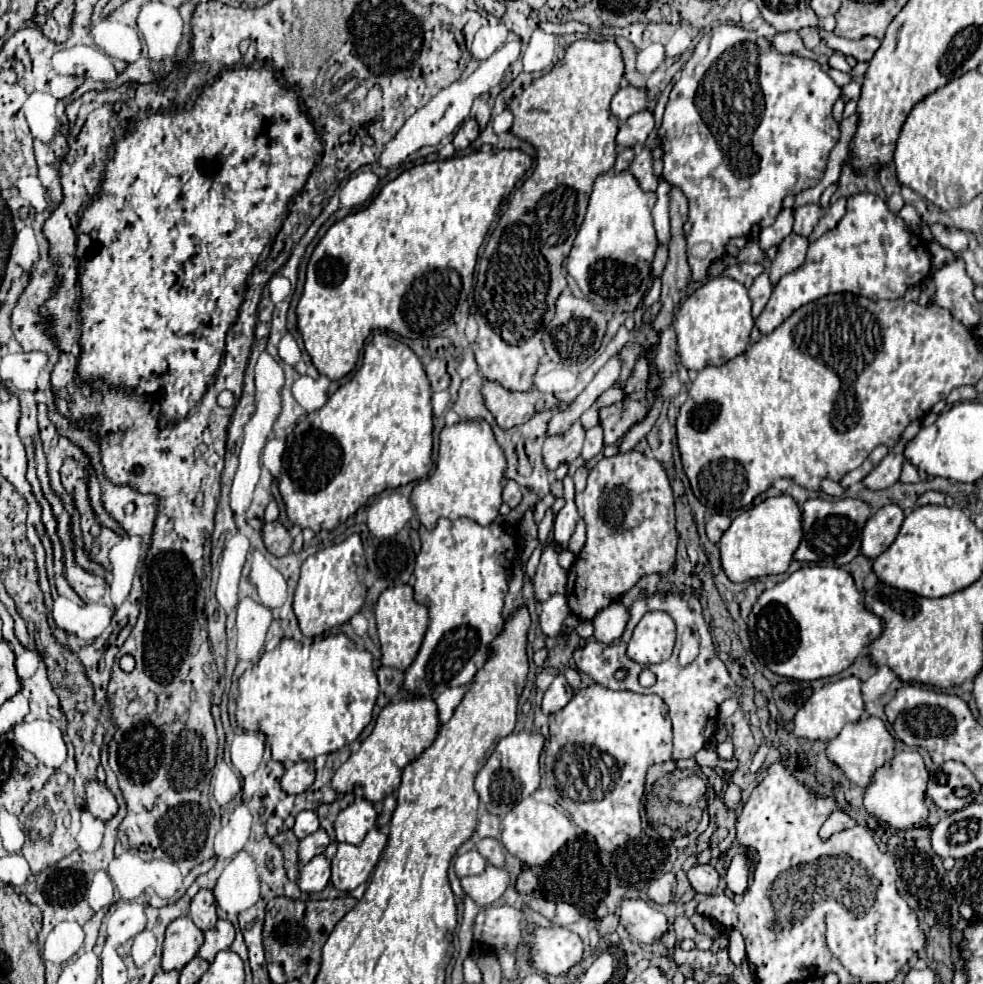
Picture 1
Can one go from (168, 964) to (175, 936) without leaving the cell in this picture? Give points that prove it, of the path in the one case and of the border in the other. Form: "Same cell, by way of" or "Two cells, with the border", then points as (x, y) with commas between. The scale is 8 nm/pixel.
Same cell, by way of (177, 950)

